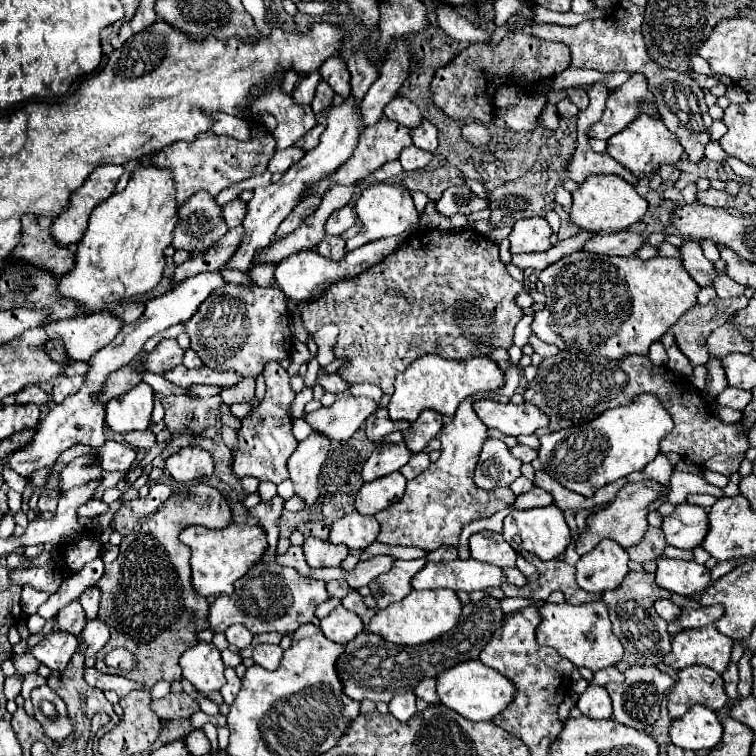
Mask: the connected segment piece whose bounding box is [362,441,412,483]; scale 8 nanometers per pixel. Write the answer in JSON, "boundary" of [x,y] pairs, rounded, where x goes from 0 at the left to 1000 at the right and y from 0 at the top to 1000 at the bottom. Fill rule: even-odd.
{"boundary":[[[529,583],[529,586],[516,586],[516,589],[503,589],[495,594],[495,599],[487,604],[487,610],[479,618],[479,634],[495,636],[503,634],[508,628],[516,628],[521,623],[529,623],[529,618],[534,618],[542,607],[542,597],[540,591]]]}

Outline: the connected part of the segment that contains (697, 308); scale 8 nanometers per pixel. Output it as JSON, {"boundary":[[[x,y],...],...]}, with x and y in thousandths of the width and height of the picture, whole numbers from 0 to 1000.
{"boundary":[[[984,390],[968,398],[944,396],[934,403],[918,403],[894,425],[894,430],[889,433],[892,448],[899,464],[913,475],[913,480],[931,483],[937,478],[934,446],[952,430],[963,427],[974,417],[974,411],[984,409],[987,403],[989,396]]]}

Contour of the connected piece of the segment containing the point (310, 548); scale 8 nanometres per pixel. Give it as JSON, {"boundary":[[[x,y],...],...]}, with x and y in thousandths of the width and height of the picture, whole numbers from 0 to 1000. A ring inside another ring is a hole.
{"boundary":[[[407,710],[399,724],[402,724],[407,747],[418,750],[418,753],[421,750],[444,750],[460,734],[460,724],[442,721],[437,716],[426,716],[426,713],[415,713],[415,710]]]}

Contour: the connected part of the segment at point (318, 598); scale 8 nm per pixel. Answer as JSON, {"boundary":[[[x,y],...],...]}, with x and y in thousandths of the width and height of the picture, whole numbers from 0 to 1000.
{"boundary":[[[341,745],[328,761],[310,774],[307,787],[286,790],[278,803],[278,832],[283,837],[299,835],[307,824],[325,827],[336,840],[344,837],[389,837],[397,827],[415,819],[415,808],[423,798],[434,795],[431,771],[410,763],[397,763],[386,750]]]}

